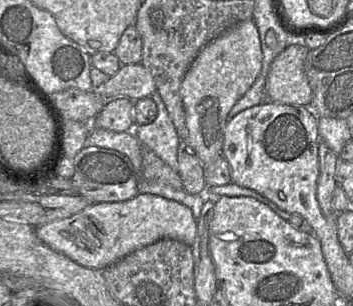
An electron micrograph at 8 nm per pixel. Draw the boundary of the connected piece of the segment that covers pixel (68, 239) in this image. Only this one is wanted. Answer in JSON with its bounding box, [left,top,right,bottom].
[35,193,197,271]

